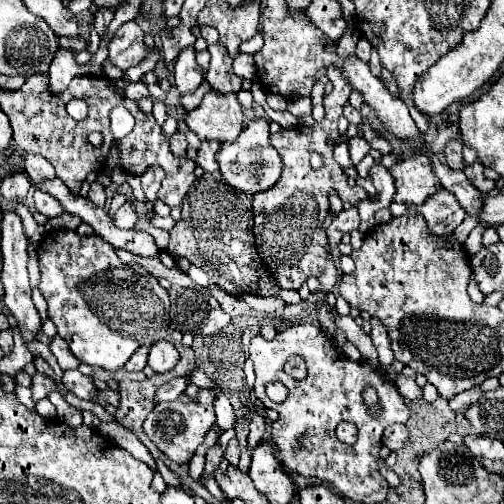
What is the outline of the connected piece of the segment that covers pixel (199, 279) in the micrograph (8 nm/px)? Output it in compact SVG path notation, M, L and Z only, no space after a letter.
M190 265L188 271L186 271L186 275L188 275L194 283L198 283L200 286L208 287L210 285L208 275L206 275L200 267L196 267L196 265Z

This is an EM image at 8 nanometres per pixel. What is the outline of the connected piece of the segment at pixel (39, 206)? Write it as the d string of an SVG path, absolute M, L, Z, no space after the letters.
M36 189L34 191L34 201L36 201L36 211L38 213L42 213L42 215L46 215L50 219L62 215L62 207L60 207L60 203L52 195L46 195L44 191Z

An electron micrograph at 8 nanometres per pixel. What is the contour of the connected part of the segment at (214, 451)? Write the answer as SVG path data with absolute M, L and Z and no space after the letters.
M216 445L216 447L212 447L208 451L208 455L206 455L206 469L204 469L202 477L200 477L200 483L204 483L206 477L212 477L214 475L214 469L218 469L218 465L220 465L220 455L222 455L220 445Z

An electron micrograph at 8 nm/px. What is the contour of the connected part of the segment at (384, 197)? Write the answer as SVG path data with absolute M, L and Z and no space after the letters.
M376 163L376 165L370 167L368 177L372 179L372 183L376 187L376 199L374 199L374 203L378 205L378 209L390 207L392 205L392 195L394 195L394 179L388 173L388 169L382 167L380 163Z

